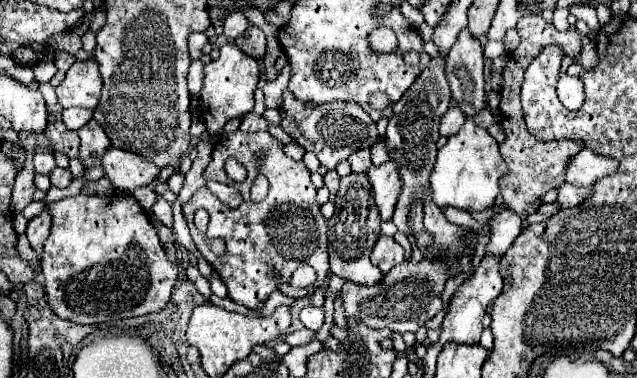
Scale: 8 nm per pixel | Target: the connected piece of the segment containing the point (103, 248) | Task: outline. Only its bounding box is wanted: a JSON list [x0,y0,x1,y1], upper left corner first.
[42,196,178,324]

